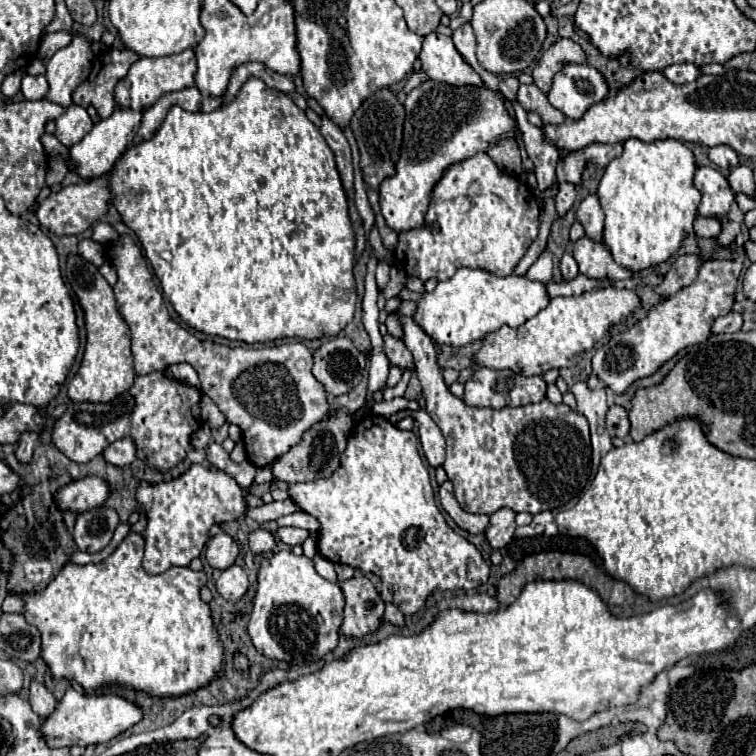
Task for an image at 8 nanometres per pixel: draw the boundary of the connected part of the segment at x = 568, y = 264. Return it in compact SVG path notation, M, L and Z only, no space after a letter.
M566 252L566 254L562 256L562 260L560 260L560 270L562 270L562 276L564 276L566 280L572 280L572 278L578 276L578 264L576 264L576 260L574 260L574 256L572 256L570 252Z

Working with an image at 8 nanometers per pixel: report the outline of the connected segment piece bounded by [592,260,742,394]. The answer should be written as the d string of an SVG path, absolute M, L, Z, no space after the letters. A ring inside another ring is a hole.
M734 260L704 262L698 270L696 280L690 286L678 290L674 296L652 306L642 320L610 336L610 340L596 350L592 358L594 374L614 394L622 394L634 380L654 374L666 360L676 356L682 348L704 342L712 334L714 320L726 316L732 310L740 272L742 262Z

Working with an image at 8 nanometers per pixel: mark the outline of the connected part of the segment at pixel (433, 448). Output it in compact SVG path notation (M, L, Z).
M426 410L414 412L414 418L420 430L420 445L429 464L434 468L442 466L446 458L446 440L442 432L434 424L434 420L426 414Z

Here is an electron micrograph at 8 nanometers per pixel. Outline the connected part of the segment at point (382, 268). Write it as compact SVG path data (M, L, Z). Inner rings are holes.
M382 260L382 262L378 264L376 280L378 280L378 288L380 288L380 290L388 284L388 280L390 280L390 264L388 264L388 262L384 262L384 260Z

